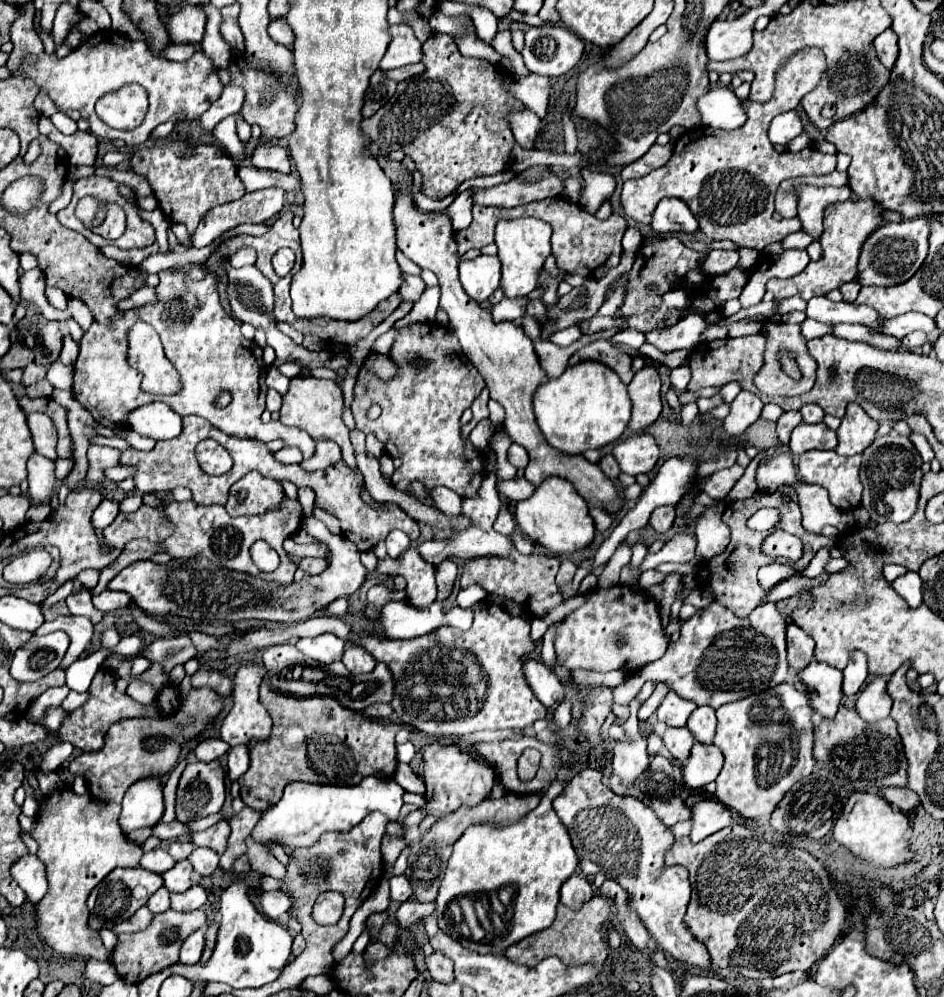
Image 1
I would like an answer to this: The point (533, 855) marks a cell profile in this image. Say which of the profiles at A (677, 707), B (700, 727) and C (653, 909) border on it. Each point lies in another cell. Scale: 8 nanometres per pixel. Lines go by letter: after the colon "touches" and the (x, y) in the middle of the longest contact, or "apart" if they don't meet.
A: apart
B: apart
C: touches (566, 827)

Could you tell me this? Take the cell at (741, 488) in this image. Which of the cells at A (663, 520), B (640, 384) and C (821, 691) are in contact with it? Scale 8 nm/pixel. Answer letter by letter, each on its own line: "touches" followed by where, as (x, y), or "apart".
A: apart
B: apart
C: apart

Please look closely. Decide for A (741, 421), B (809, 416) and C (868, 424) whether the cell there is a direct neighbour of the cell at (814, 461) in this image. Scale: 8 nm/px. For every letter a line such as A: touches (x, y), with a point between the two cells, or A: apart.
A: apart
B: apart
C: touches (846, 456)

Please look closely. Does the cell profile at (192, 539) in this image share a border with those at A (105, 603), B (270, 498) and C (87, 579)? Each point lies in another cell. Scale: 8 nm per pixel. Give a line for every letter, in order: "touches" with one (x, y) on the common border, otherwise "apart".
A: touches (99, 592)
B: touches (253, 514)
C: touches (97, 582)

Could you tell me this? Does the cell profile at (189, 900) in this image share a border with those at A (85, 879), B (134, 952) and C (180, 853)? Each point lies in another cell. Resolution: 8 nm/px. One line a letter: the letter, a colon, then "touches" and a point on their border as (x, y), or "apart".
A: apart
B: touches (186, 911)
C: apart

